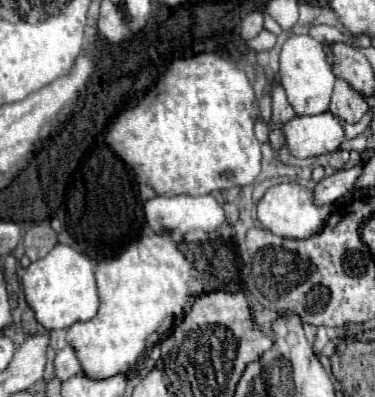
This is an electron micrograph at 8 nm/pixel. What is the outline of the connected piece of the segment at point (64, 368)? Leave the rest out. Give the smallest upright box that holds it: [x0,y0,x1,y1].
[55,347,81,381]

